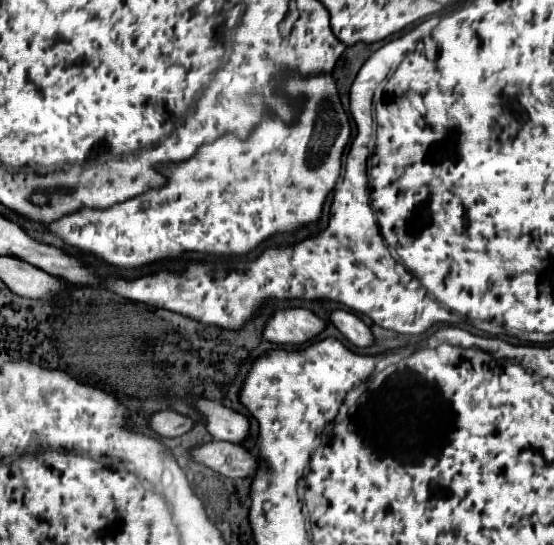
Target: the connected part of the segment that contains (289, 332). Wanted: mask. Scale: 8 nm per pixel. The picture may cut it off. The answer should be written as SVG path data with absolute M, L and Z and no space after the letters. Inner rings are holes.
M308 309L276 311L264 329L264 339L276 345L302 345L326 329L326 323Z

